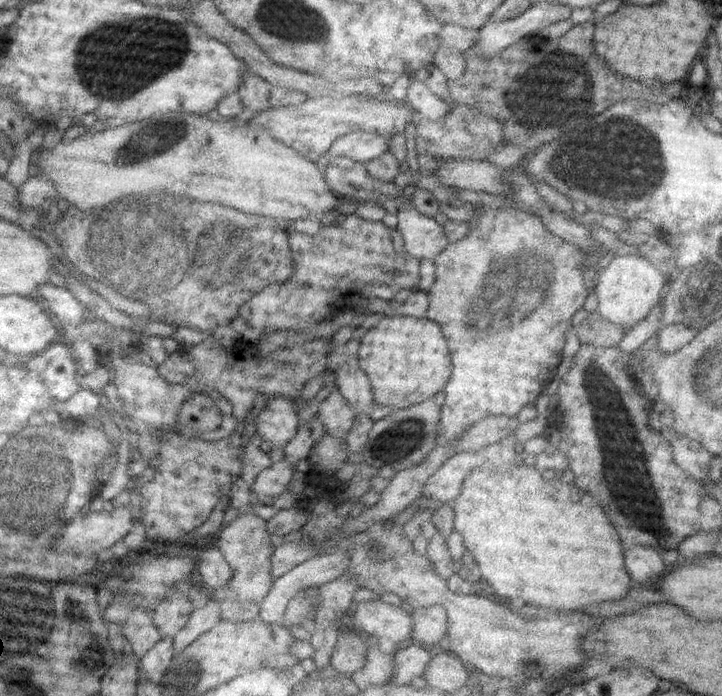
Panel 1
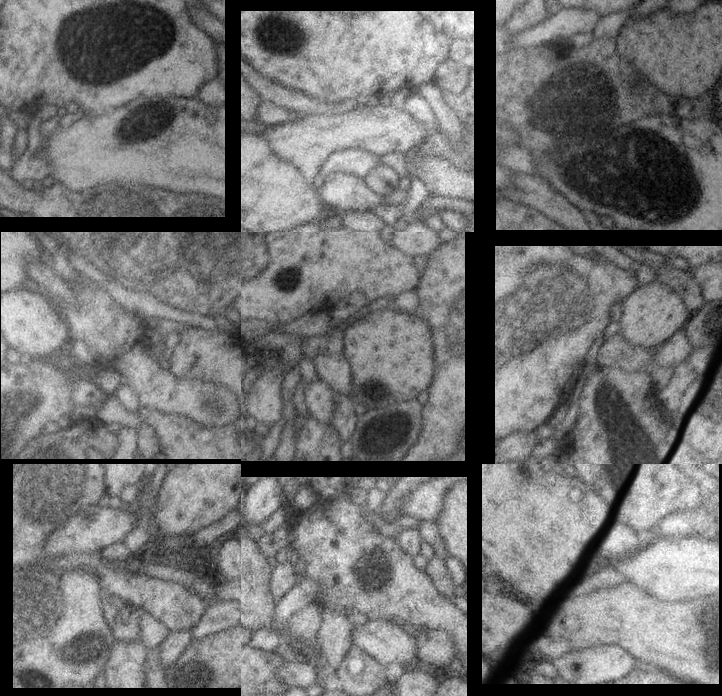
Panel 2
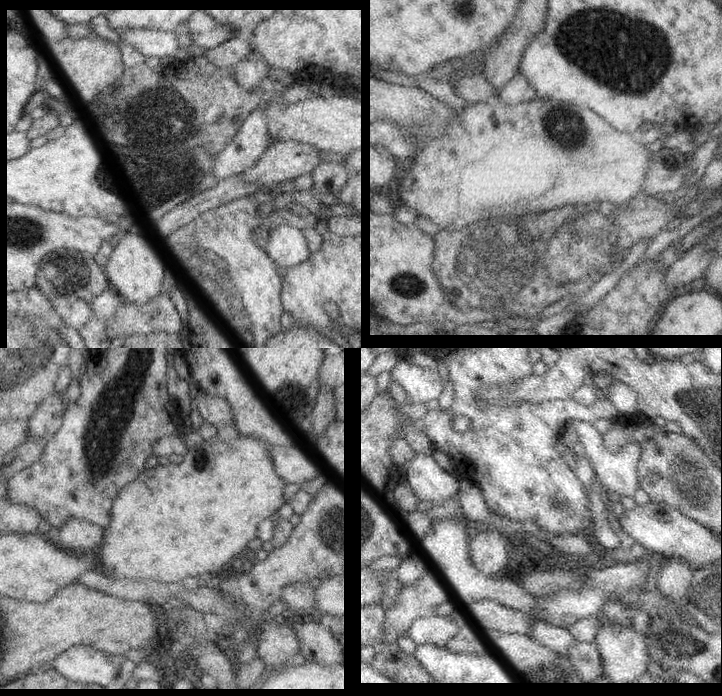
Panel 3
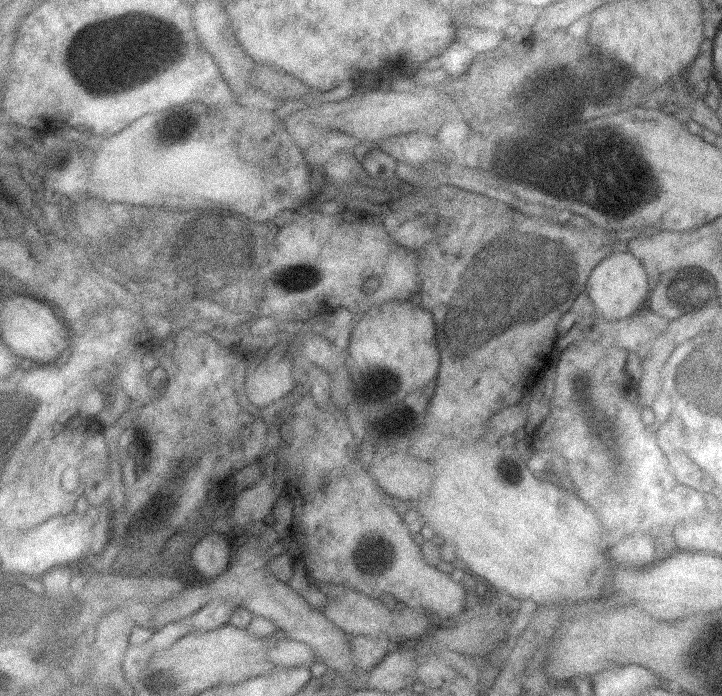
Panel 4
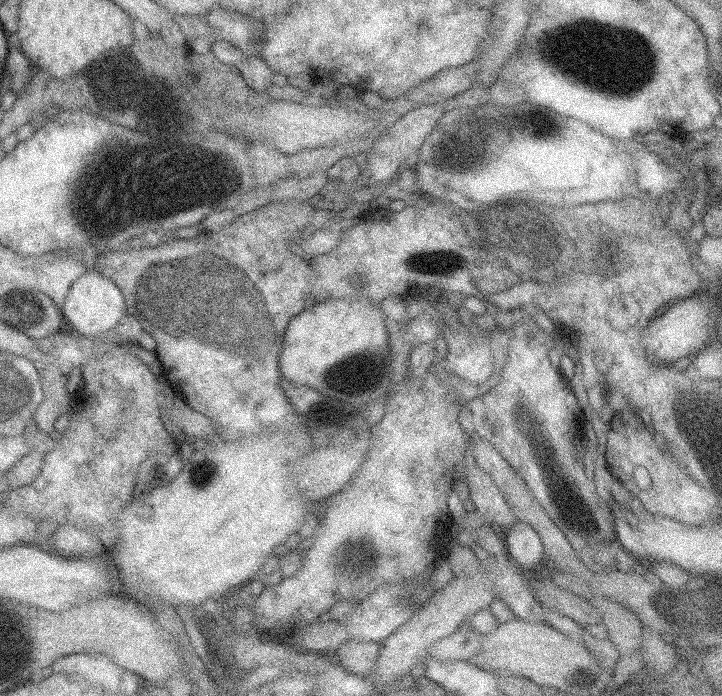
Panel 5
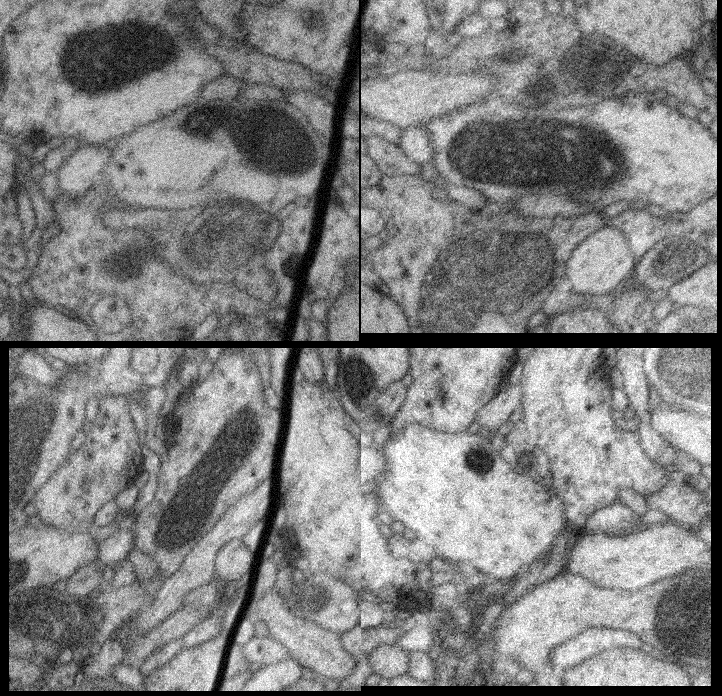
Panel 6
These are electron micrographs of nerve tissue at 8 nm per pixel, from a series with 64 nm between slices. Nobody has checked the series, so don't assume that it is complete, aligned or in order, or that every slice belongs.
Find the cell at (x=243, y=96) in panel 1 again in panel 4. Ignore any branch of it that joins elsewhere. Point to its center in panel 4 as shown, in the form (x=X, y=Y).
(x=215, y=35)

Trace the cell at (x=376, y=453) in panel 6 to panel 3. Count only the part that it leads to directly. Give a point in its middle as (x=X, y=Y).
(x=298, y=465)

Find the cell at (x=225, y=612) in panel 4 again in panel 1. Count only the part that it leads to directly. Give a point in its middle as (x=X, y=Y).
(x=201, y=621)

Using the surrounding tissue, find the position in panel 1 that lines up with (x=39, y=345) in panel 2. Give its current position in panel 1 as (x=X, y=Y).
(x=31, y=347)

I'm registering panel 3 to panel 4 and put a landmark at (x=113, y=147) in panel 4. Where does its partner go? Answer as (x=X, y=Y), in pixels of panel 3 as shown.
(x=617, y=145)

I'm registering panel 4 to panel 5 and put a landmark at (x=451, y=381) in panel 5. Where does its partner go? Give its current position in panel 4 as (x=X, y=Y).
(x=287, y=402)

